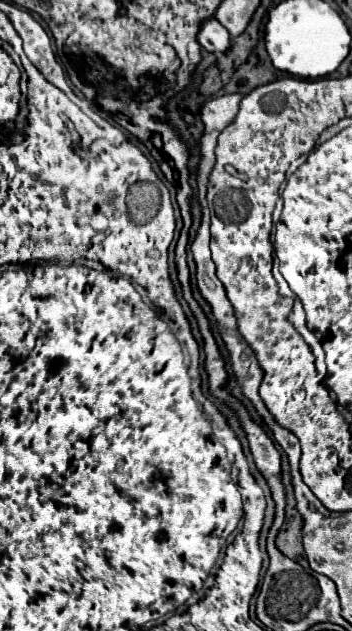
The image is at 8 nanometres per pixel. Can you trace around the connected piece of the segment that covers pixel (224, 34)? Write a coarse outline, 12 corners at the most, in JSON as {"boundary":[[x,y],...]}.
{"boundary":[[215,18],[201,22],[197,42],[213,54],[231,46],[229,32]]}

